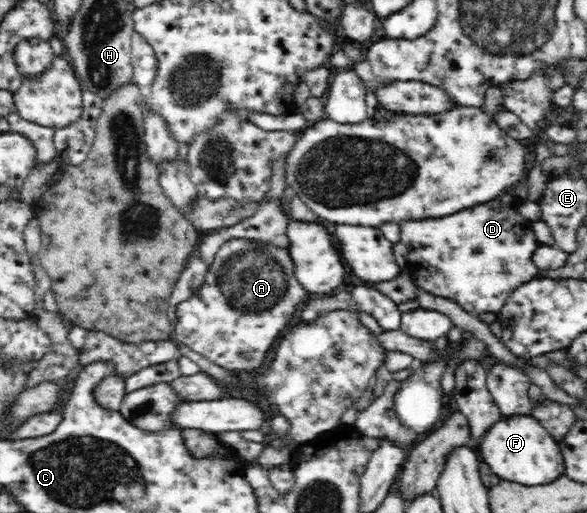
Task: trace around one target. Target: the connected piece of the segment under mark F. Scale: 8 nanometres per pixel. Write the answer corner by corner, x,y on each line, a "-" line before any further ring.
533,415
503,416
499,421
495,421
481,438
483,442
476,446
479,457
500,480
523,486
539,486
551,484
557,477
564,475
559,443

